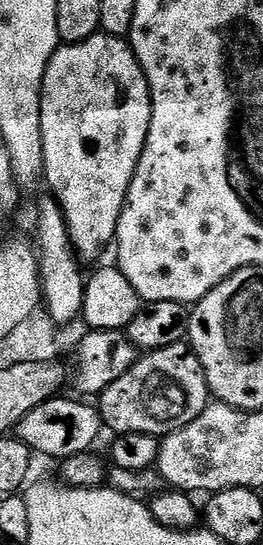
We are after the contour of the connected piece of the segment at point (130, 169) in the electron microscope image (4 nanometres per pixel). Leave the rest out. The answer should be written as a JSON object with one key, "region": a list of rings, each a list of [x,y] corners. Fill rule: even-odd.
{"region":[[[97,34],[86,38],[77,44],[64,44],[57,47],[56,52],[50,58],[48,69],[44,72],[44,85],[40,88],[40,125],[42,126],[42,146],[44,147],[43,179],[48,179],[47,187],[60,203],[64,212],[65,222],[68,224],[69,238],[76,252],[85,260],[92,260],[104,247],[111,245],[116,238],[116,227],[120,221],[120,215],[124,209],[124,203],[128,201],[130,182],[136,173],[136,167],[140,161],[140,155],[144,149],[144,143],[150,130],[150,118],[152,117],[152,95],[148,89],[148,79],[144,77],[144,71],[136,61],[136,53],[132,51],[131,43],[119,36],[105,36]]]}

